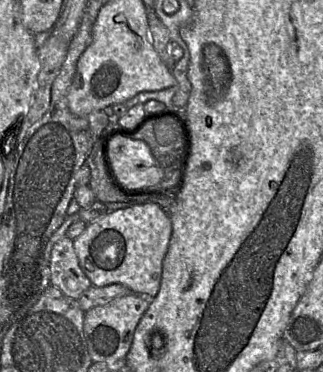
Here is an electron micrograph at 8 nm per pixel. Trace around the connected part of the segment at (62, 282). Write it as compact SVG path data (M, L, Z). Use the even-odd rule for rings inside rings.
M64 236L52 247L50 255L50 283L72 299L79 297L92 286L80 267L73 240Z

